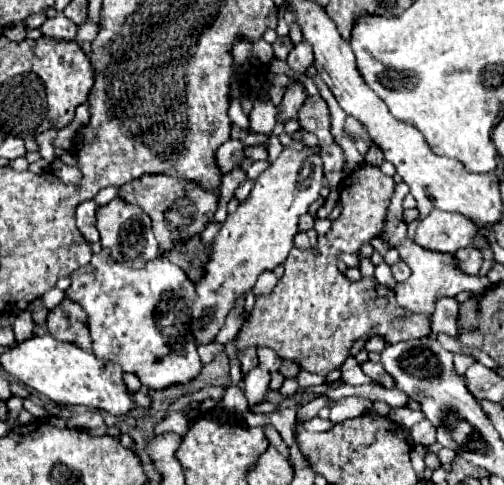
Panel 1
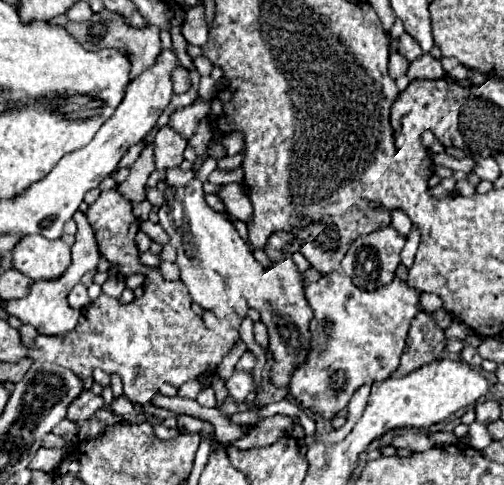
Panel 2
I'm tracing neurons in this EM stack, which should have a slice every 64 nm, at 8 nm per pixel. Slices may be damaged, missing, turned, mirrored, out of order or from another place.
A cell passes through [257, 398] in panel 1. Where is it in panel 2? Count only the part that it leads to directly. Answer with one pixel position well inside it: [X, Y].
[239, 386]

